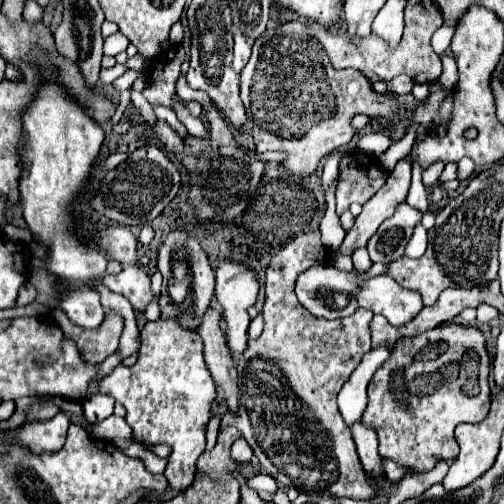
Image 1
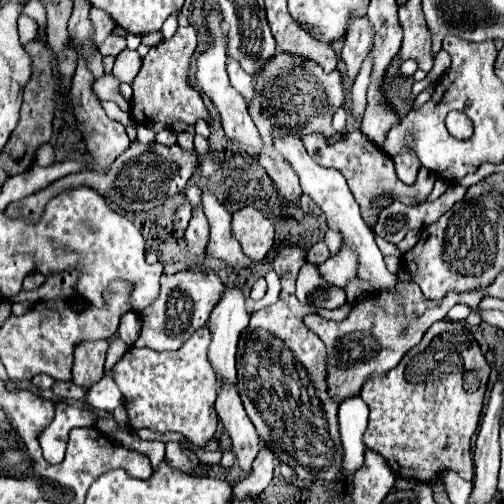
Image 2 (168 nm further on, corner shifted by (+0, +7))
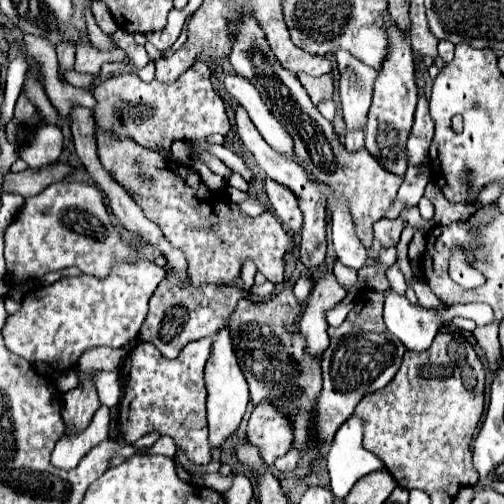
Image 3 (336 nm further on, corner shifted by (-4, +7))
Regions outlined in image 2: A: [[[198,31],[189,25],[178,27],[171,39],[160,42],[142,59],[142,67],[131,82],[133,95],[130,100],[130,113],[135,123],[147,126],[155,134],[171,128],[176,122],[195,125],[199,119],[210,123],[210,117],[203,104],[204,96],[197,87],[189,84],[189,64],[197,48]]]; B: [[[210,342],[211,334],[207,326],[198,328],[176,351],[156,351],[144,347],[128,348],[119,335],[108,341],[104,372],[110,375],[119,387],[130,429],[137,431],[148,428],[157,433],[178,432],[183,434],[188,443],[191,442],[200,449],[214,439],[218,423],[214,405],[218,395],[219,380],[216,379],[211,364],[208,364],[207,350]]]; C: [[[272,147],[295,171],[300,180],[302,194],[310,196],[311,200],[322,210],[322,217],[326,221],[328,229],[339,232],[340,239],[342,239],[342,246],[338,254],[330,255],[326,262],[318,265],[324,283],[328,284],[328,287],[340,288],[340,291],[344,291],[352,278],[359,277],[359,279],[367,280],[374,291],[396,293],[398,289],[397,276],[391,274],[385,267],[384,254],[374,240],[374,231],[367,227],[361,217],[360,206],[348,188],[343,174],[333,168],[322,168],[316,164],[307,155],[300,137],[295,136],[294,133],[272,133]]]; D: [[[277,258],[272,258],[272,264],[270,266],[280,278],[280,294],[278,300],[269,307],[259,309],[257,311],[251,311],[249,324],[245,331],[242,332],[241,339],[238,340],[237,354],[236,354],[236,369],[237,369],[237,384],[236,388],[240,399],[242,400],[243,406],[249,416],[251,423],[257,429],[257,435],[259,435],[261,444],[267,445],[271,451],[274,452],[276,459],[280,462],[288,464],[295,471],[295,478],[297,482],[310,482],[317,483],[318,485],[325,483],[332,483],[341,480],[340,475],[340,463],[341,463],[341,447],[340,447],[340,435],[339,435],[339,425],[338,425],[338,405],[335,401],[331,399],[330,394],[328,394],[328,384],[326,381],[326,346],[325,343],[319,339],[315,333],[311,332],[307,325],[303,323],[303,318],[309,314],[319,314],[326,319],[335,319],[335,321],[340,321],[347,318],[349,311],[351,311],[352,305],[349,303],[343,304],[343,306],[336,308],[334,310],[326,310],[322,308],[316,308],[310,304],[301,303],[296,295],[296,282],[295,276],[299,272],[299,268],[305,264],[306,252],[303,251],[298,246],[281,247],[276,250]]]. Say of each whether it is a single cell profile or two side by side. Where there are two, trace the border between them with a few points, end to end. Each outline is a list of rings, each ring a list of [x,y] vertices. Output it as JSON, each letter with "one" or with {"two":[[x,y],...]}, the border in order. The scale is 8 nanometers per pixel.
{"A":"one","B":{"two":[[128,348],[117,361],[108,373]]},"C":{"two":[[342,245],[351,250],[355,255],[356,276]]},"D":"one"}

